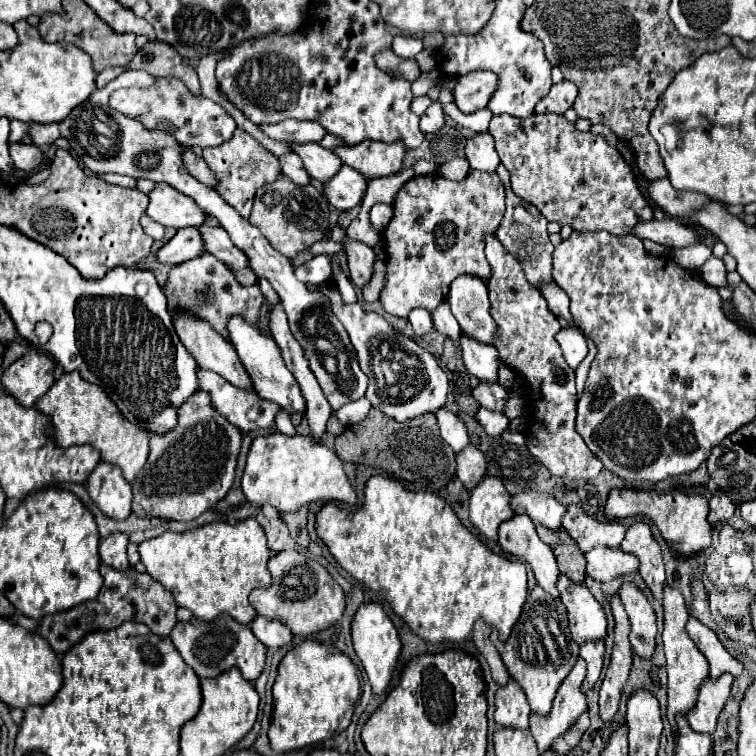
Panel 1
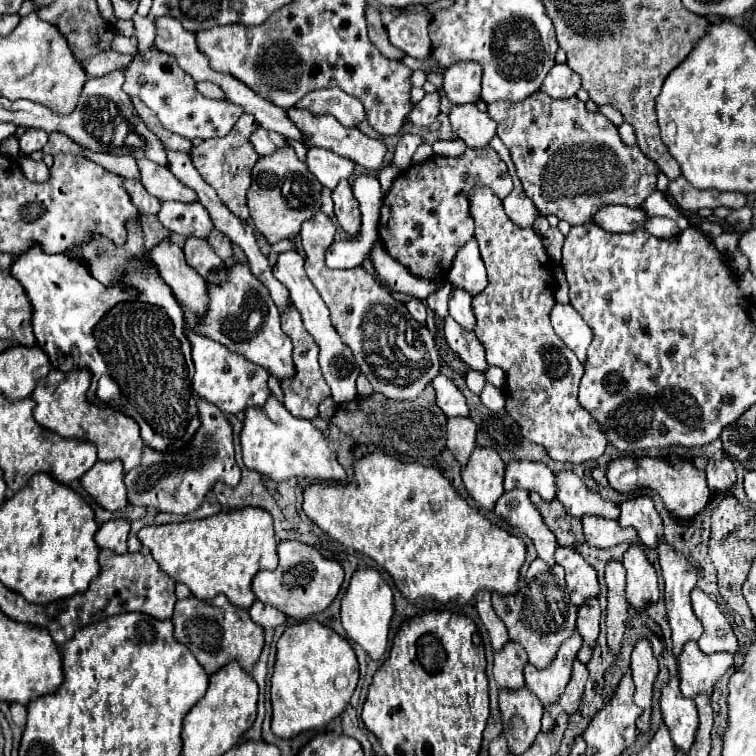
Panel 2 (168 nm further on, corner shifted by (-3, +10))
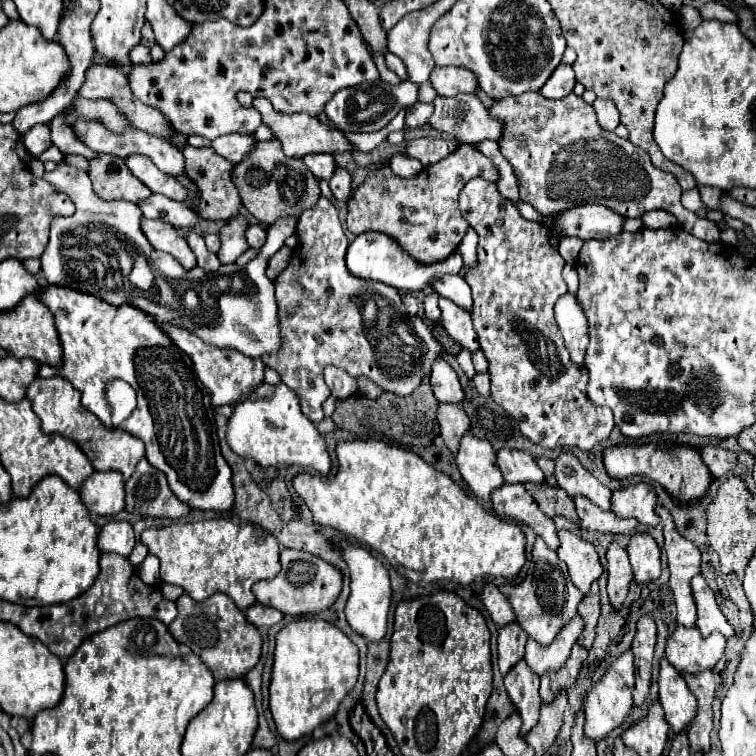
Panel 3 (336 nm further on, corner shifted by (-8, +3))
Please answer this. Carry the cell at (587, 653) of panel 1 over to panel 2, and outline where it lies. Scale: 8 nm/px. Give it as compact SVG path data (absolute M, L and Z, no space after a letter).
M589 600L579 608L579 618L577 618L577 632L583 638L583 646L577 654L577 660L587 664L593 656L593 648L599 638L599 620L601 620L601 610L597 600Z

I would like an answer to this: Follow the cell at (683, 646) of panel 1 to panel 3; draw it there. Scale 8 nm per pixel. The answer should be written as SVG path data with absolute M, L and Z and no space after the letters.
M662 503L656 505L656 513L664 523L664 547L670 565L670 589L674 591L674 601L678 609L678 621L684 627L696 625L696 605L692 597L690 579L700 573L700 549L682 537L672 521L672 515Z

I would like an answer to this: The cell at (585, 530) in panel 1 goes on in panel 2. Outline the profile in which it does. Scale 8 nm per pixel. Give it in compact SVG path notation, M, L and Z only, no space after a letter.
M565 470L559 472L557 486L559 486L557 500L565 506L569 516L583 518L589 514L589 516L603 516L607 520L619 518L619 506L591 492L573 472L565 472Z

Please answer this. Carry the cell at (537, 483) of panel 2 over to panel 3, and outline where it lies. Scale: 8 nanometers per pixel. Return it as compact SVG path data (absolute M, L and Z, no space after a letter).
M496 451L498 467L504 475L506 483L542 483L544 473L536 465L534 457L526 451Z

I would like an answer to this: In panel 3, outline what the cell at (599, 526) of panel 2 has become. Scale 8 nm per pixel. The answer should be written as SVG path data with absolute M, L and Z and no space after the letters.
M576 497L574 505L576 505L576 515L580 519L582 529L588 529L588 531L632 533L634 527L638 525L636 519L620 519L616 513L602 511L590 499L584 499L584 497Z

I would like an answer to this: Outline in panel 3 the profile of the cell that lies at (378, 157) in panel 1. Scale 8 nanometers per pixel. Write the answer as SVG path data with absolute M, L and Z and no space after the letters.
M254 99L254 109L260 111L262 115L262 123L266 127L270 127L272 135L276 141L282 143L282 151L288 157L304 157L308 153L342 153L342 151L352 151L354 147L344 139L344 135L336 129L330 129L326 125L322 125L316 117L310 117L306 113L294 113L294 115L284 115L274 111L272 103L268 103L268 99Z

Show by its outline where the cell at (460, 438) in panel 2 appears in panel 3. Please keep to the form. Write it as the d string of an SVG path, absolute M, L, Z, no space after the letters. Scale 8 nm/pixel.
M438 403L438 423L440 423L440 435L442 435L448 451L456 455L460 437L466 435L470 429L468 415L456 403Z

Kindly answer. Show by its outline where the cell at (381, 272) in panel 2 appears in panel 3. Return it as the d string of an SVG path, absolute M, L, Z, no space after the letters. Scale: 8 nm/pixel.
M440 297L438 307L440 307L440 311L442 311L440 323L442 323L442 327L446 329L446 333L448 333L454 341L458 341L464 349L468 349L468 351L474 353L474 351L480 347L480 343L478 343L478 335L476 335L476 331L474 331L474 327L472 327L470 313L464 311L462 307L456 307L456 303L452 303L452 301L446 299L446 297Z

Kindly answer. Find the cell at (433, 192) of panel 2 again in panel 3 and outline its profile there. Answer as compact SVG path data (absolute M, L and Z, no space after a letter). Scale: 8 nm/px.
M460 145L452 155L438 161L436 165L424 167L410 179L394 175L390 161L386 159L382 161L382 167L370 171L350 195L346 227L354 235L366 233L370 229L382 231L394 237L418 263L440 263L446 259L446 243L448 249L456 249L468 229L468 223L458 209L458 193L464 183L476 175L482 175L492 183L498 179L498 171L492 161L472 145Z

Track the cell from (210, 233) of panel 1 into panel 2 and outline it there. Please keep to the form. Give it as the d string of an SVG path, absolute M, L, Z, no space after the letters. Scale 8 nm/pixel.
M161 202L161 210L157 216L165 228L183 236L209 238L211 230L215 230L215 226L211 224L211 216L207 216L207 210L199 202L195 204Z

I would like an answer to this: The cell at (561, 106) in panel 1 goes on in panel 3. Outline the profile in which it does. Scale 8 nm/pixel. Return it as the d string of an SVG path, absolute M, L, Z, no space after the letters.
M560 63L560 67L556 67L556 71L550 75L548 83L544 83L540 93L546 99L562 99L572 89L574 89L574 71L572 71L572 65Z

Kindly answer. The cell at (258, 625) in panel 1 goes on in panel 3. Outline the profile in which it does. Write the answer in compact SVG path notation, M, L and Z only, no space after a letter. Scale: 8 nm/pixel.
M256 603L256 605L248 607L246 619L256 627L272 627L282 619L282 613L278 609L274 609L274 607L266 607L266 605Z

